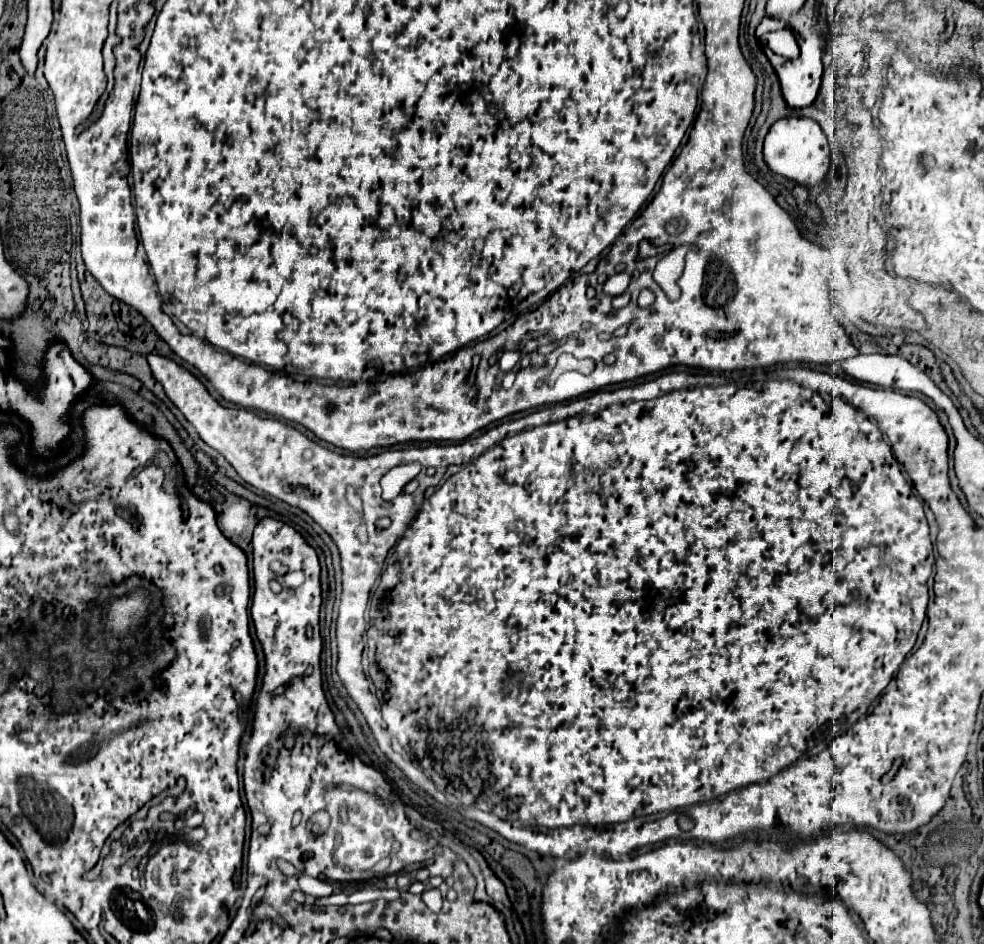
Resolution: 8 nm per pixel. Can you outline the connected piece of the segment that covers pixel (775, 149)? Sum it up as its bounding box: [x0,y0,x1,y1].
[764,116,830,186]

